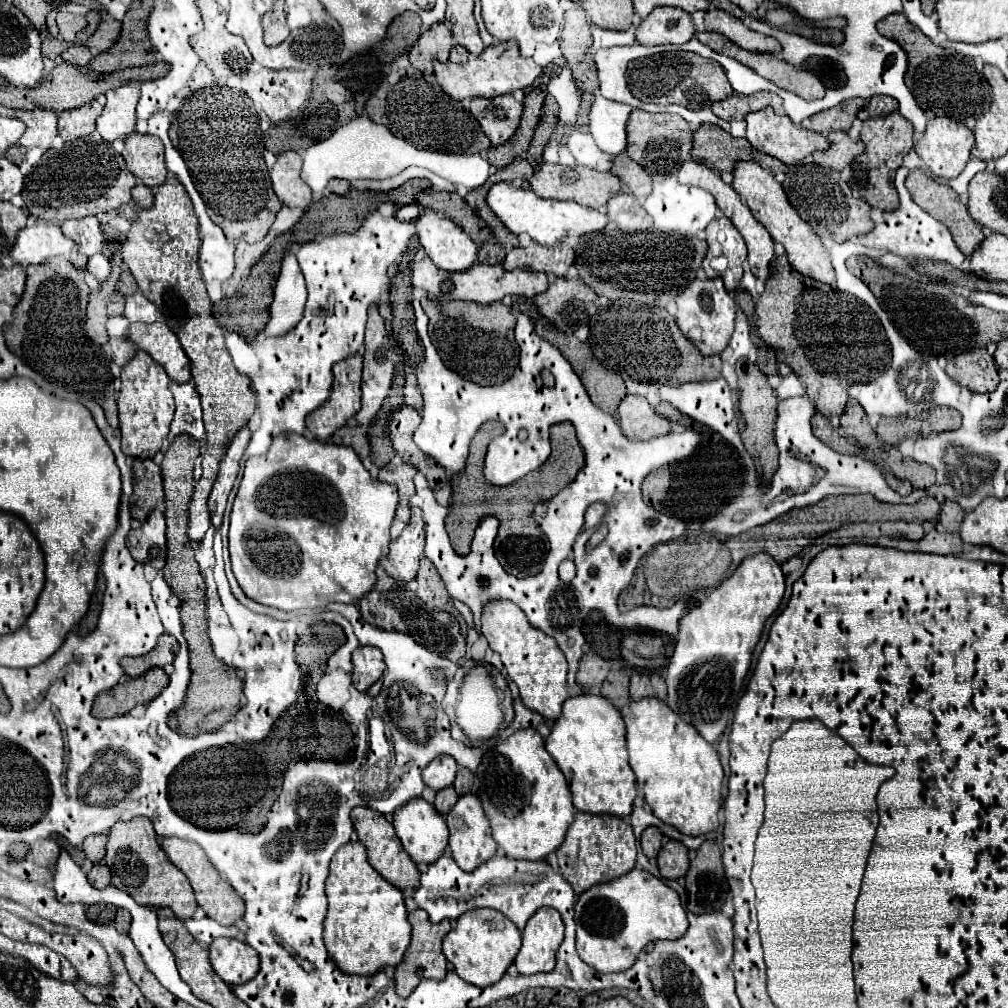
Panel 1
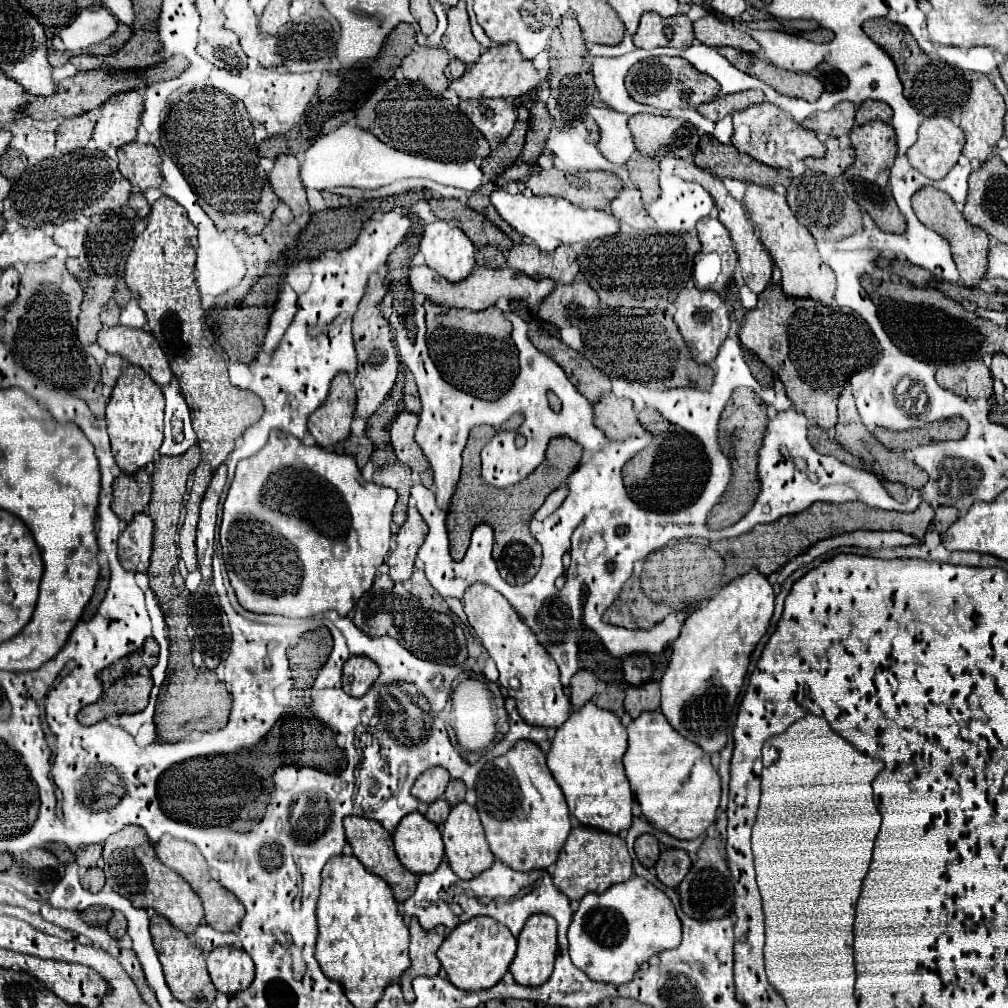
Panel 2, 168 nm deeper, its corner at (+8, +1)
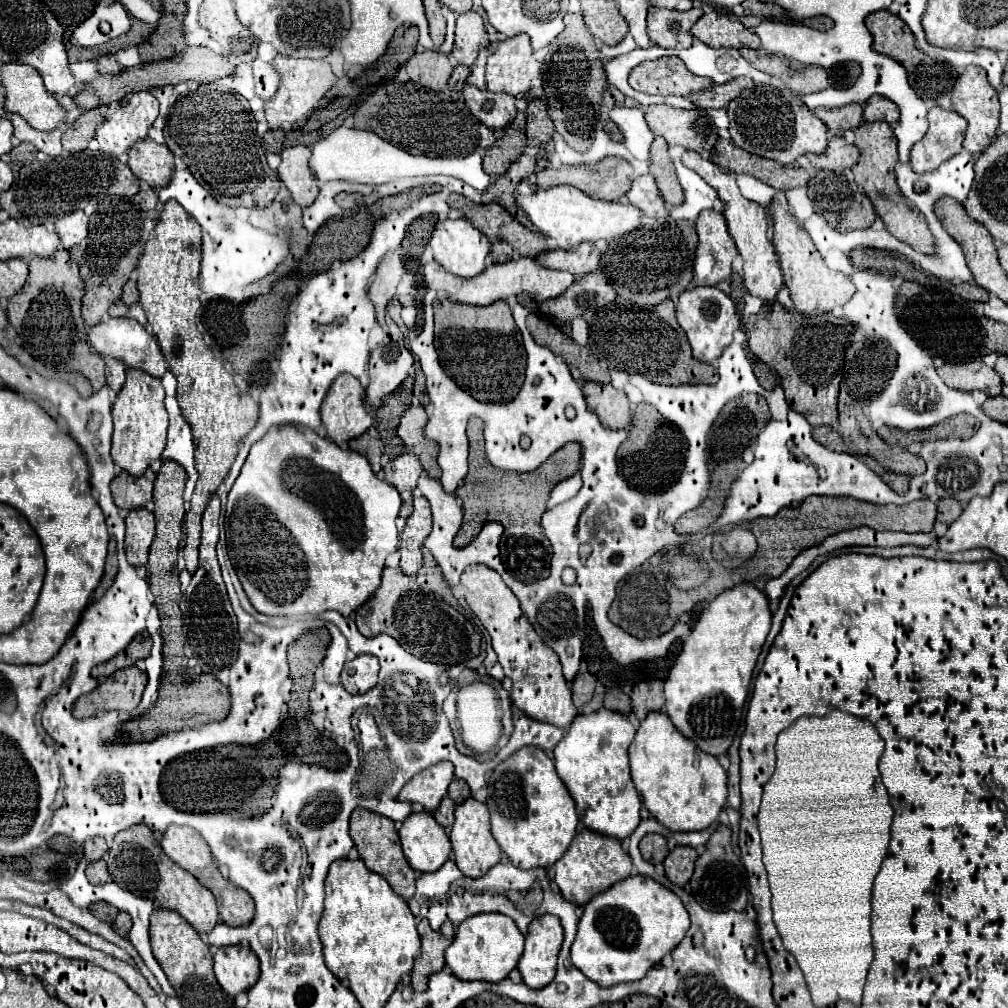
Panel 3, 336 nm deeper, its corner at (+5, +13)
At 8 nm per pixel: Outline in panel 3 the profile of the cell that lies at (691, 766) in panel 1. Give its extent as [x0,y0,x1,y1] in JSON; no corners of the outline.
[630,712,728,832]

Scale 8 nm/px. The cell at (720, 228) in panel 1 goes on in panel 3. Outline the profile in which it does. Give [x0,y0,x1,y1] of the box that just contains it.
[694,210,736,286]

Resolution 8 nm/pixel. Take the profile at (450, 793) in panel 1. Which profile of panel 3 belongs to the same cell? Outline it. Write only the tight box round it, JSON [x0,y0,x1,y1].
[434,796,456,828]

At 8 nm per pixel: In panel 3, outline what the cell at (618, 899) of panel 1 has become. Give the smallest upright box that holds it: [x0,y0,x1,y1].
[572,876,690,988]

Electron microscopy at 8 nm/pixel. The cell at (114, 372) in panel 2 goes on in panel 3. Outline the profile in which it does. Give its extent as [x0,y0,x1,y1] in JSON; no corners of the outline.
[106,358,126,392]

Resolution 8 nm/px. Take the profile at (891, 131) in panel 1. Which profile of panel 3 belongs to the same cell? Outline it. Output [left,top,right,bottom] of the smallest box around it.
[852,122,936,256]

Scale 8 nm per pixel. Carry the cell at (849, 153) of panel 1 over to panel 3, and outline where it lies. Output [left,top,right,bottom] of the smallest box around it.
[808,136,860,172]

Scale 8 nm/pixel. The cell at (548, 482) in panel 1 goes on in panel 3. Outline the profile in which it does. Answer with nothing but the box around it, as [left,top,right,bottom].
[454,418,580,582]

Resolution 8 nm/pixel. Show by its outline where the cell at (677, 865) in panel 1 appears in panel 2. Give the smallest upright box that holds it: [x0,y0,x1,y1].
[655,848,691,888]

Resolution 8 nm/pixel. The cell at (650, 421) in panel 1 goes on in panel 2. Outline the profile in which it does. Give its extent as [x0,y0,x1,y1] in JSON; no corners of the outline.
[595,394,647,440]

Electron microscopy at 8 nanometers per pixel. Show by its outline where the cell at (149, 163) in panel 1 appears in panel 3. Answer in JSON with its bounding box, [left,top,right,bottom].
[128,140,174,188]

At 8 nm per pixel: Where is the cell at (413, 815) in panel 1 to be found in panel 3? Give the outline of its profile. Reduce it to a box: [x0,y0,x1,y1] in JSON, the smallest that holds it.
[400,812,450,872]

